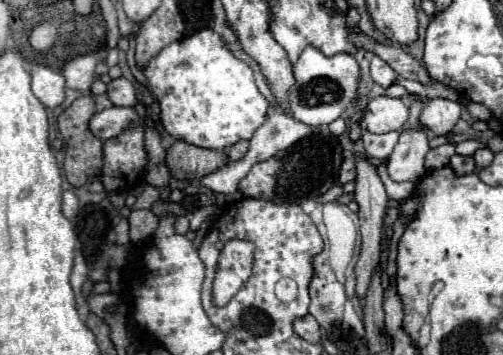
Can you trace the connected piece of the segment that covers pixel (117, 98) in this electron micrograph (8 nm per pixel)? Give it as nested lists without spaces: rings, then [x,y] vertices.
[[[118,77],[118,79],[112,79],[108,83],[108,99],[112,101],[112,105],[118,105],[118,107],[134,107],[136,105],[136,93],[134,93],[134,87],[128,79],[124,77]]]

